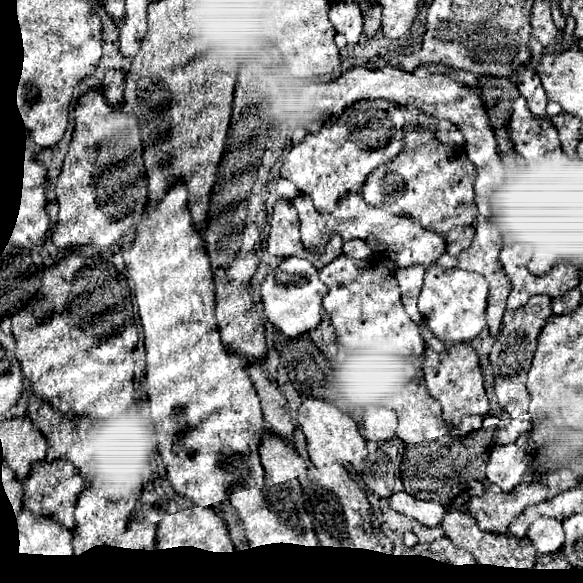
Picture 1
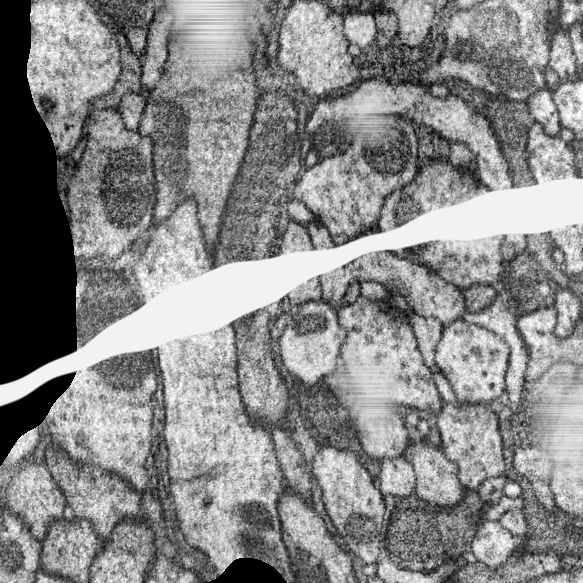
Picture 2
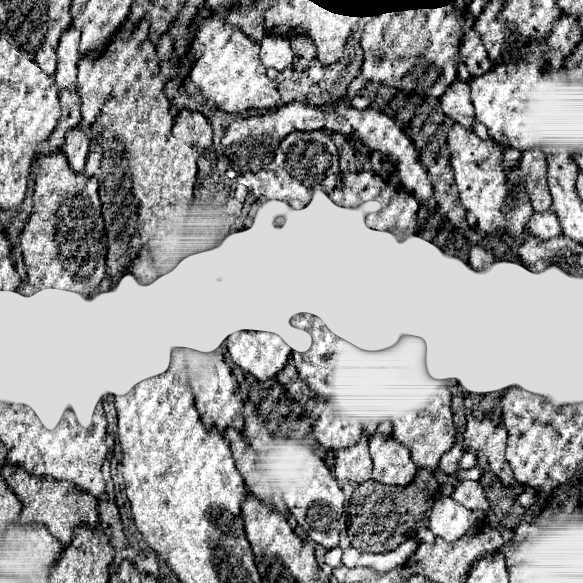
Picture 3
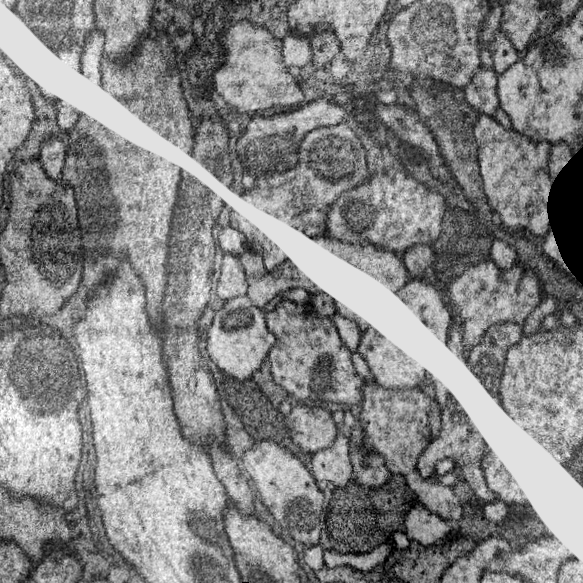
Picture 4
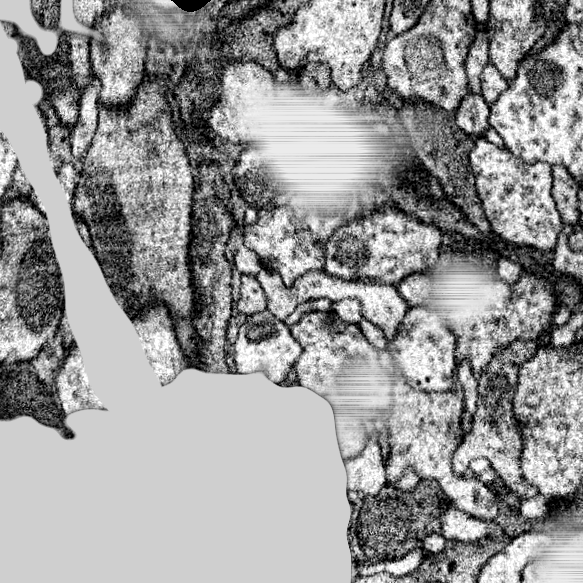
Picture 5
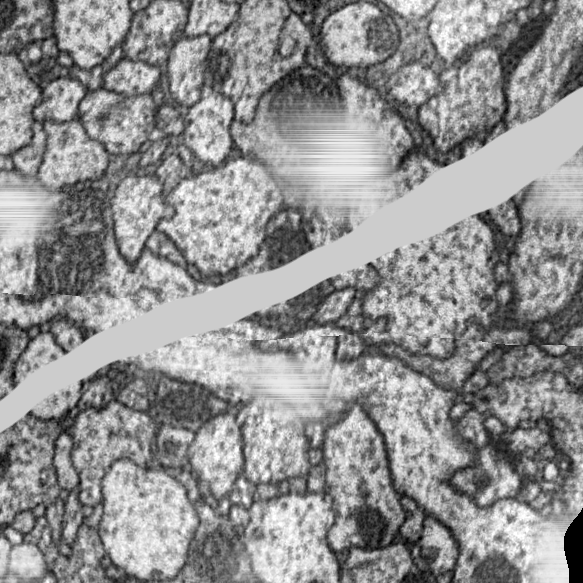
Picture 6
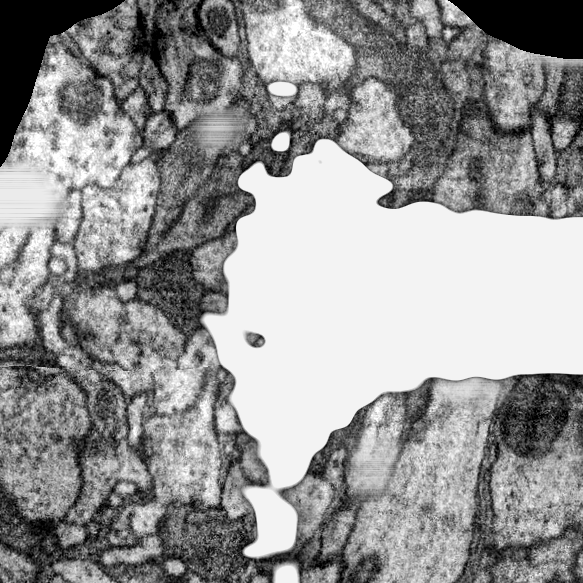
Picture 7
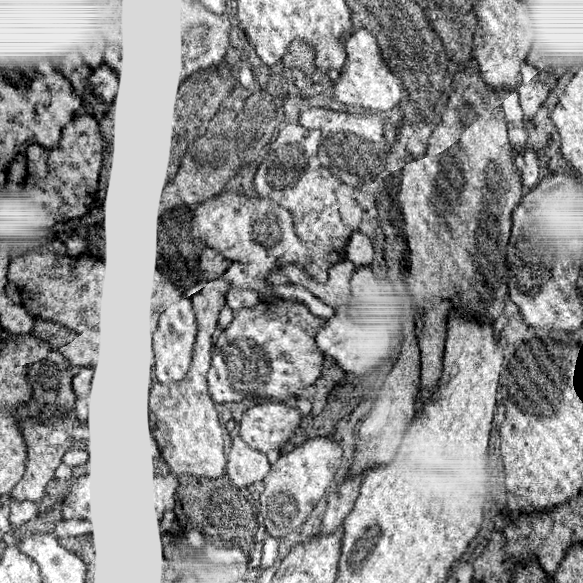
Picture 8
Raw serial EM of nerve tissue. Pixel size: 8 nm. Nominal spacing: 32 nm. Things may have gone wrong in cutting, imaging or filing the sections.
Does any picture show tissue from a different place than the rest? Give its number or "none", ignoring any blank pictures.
6

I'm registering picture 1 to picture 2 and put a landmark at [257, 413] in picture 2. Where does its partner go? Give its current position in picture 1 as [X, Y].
[238, 360]

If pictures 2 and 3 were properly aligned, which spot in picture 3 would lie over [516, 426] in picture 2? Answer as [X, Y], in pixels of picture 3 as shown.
[466, 401]

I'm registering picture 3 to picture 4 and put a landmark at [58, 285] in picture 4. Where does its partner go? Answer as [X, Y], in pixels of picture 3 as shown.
[81, 283]

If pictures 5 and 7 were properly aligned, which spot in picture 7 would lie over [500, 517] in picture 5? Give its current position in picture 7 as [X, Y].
[105, 540]

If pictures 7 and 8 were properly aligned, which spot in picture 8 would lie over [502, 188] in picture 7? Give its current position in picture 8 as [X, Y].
[473, 151]

